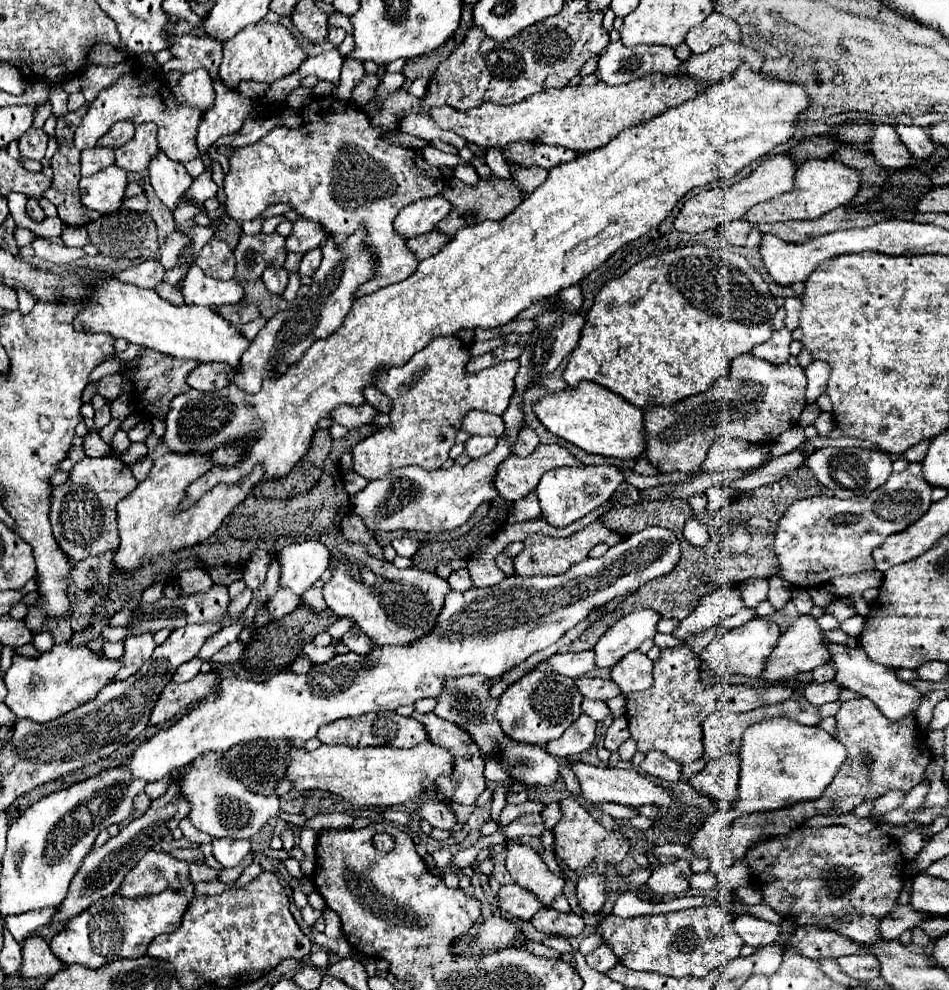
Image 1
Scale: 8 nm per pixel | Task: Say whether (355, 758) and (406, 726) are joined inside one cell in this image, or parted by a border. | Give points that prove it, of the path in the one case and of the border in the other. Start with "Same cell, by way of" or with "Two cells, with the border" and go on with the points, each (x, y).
Two cells, with the border (323, 744), (327, 746), (352, 746), (359, 748), (373, 746), (392, 746), (399, 748), (410, 748), (419, 745), (422, 741), (425, 741), (427, 738)

